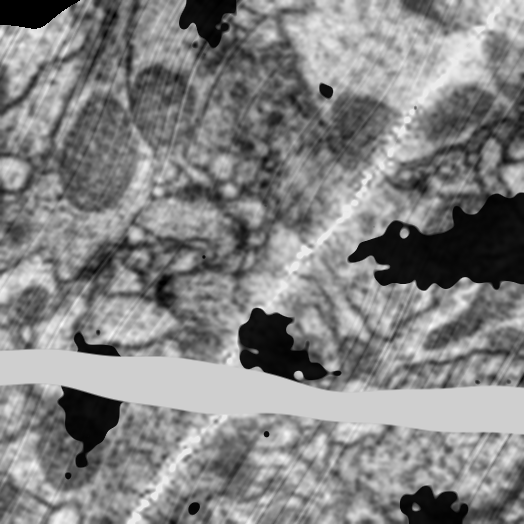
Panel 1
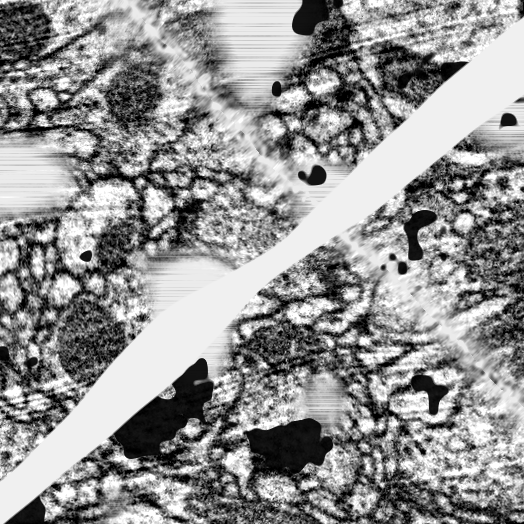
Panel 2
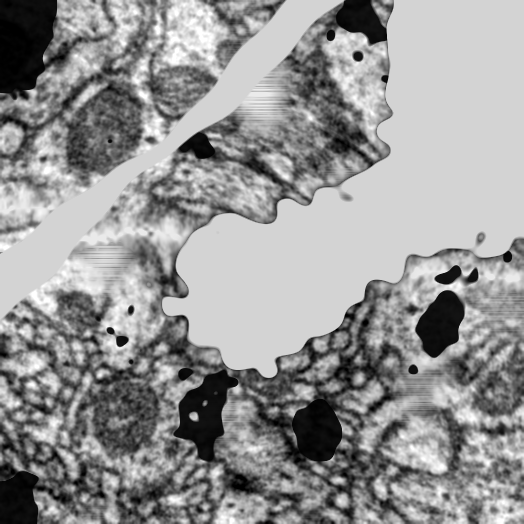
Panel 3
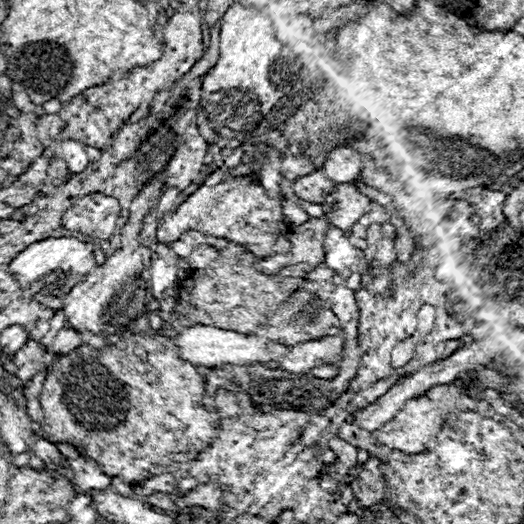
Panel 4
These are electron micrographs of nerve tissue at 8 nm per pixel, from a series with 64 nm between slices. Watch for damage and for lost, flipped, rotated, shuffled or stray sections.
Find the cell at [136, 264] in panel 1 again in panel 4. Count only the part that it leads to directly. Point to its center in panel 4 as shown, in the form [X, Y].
[190, 240]

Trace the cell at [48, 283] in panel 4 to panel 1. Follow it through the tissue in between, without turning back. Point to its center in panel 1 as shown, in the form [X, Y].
[29, 290]

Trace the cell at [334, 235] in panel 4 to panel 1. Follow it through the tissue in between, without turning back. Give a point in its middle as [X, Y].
[251, 212]

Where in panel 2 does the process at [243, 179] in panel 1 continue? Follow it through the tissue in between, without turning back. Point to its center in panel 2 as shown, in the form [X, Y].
[292, 100]

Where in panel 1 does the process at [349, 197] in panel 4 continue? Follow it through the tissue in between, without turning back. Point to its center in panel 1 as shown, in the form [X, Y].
[282, 243]

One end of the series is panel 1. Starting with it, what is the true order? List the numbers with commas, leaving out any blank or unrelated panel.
1, 3, 2, 4

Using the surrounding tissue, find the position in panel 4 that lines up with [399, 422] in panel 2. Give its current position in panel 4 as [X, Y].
[379, 452]

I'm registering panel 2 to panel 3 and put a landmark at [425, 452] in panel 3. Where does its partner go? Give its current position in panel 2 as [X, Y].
[423, 403]

